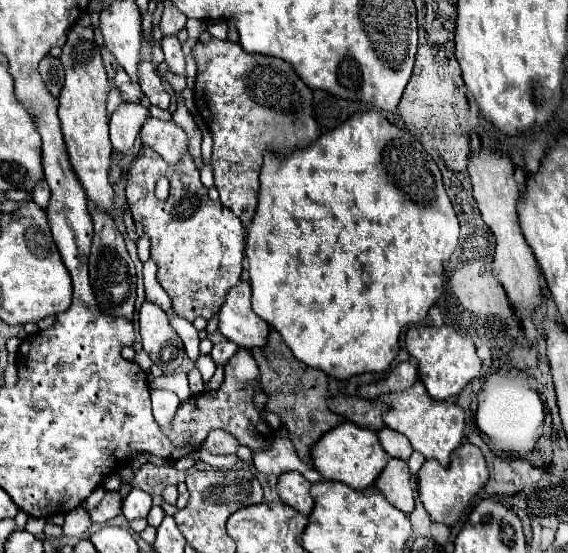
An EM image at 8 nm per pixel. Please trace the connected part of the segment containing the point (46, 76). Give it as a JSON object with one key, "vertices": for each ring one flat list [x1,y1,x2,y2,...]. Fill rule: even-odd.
{"vertices":[[50,54,44,56,42,62,40,62,40,74,42,74,46,88,52,92,52,96,58,98,60,88,64,84,64,66,60,64,60,60,50,56]]}

